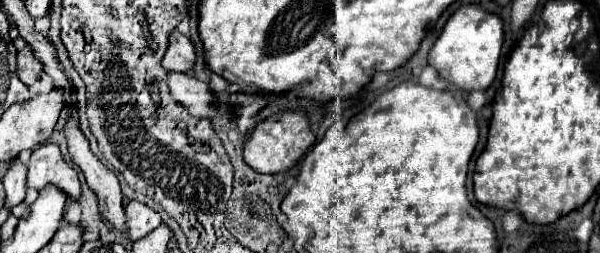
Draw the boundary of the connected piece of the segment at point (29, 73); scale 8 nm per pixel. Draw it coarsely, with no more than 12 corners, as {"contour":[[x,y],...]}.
{"contour":[[25,46],[17,52],[17,76],[33,86],[41,74],[39,60]]}

